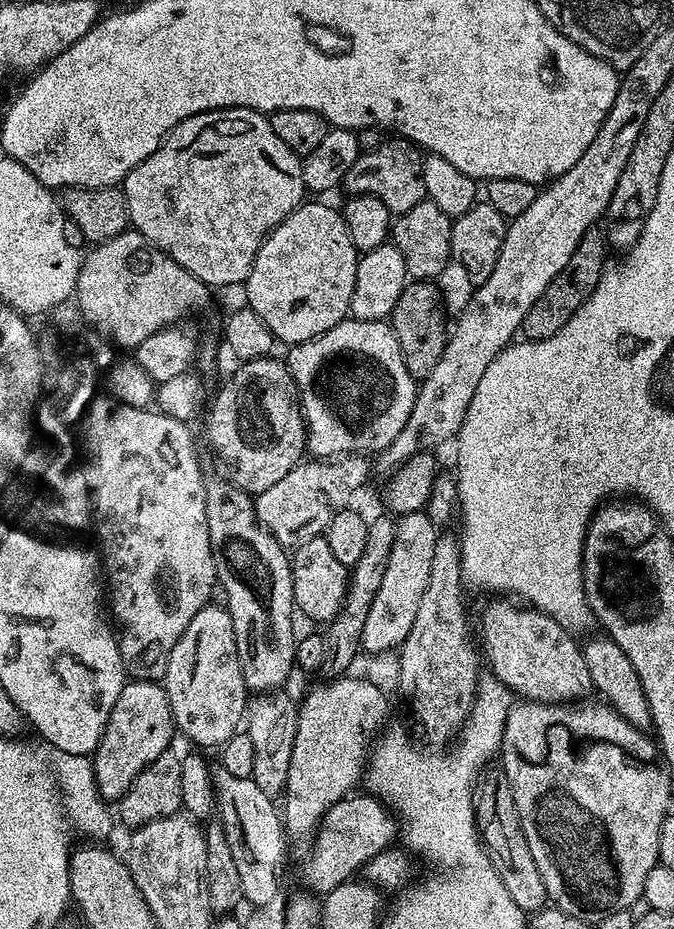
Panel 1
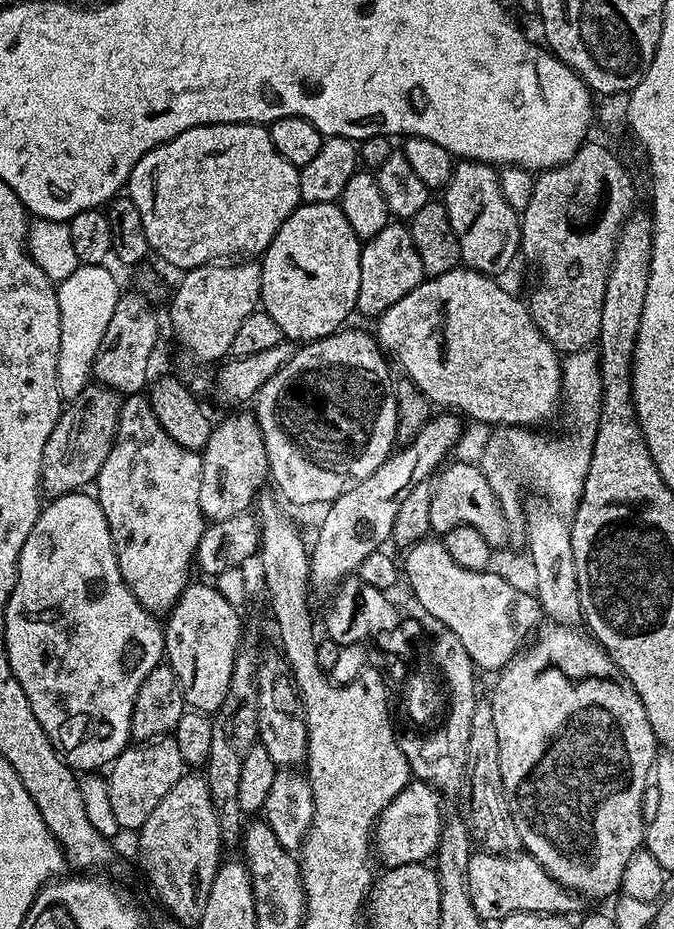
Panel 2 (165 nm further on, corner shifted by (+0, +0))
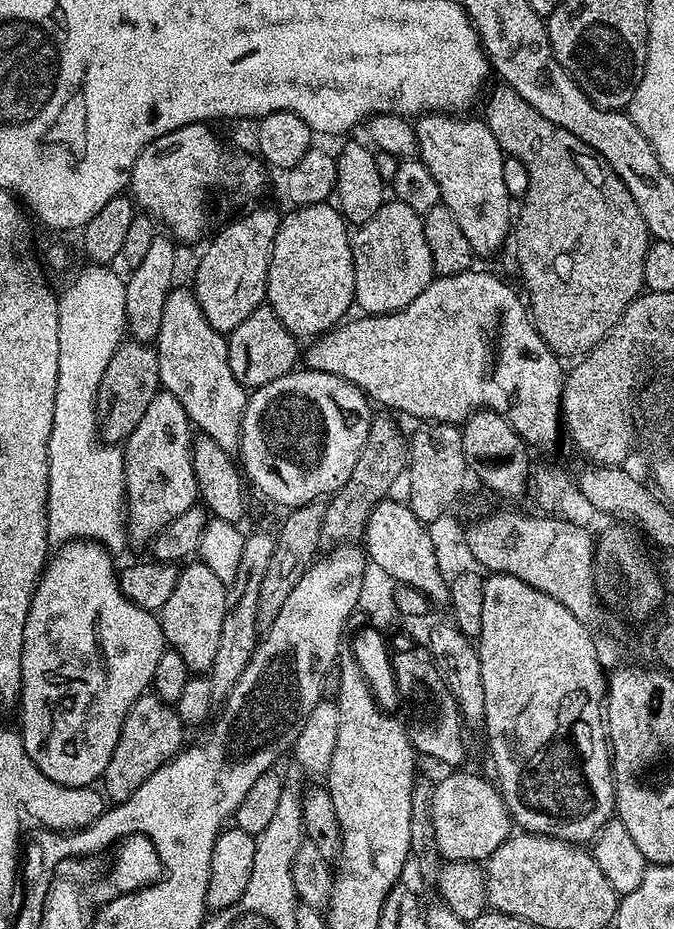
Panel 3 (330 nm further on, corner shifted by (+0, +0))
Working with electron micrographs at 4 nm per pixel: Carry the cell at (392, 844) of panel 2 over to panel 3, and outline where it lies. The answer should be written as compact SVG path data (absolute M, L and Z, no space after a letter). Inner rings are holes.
M452 770L446 778L435 785L432 791L432 821L434 822L434 838L438 842L438 850L445 861L474 860L487 861L494 850L498 850L509 836L513 835L514 825L512 817L508 815L508 808L500 797L499 787L491 779L483 780L472 772Z

